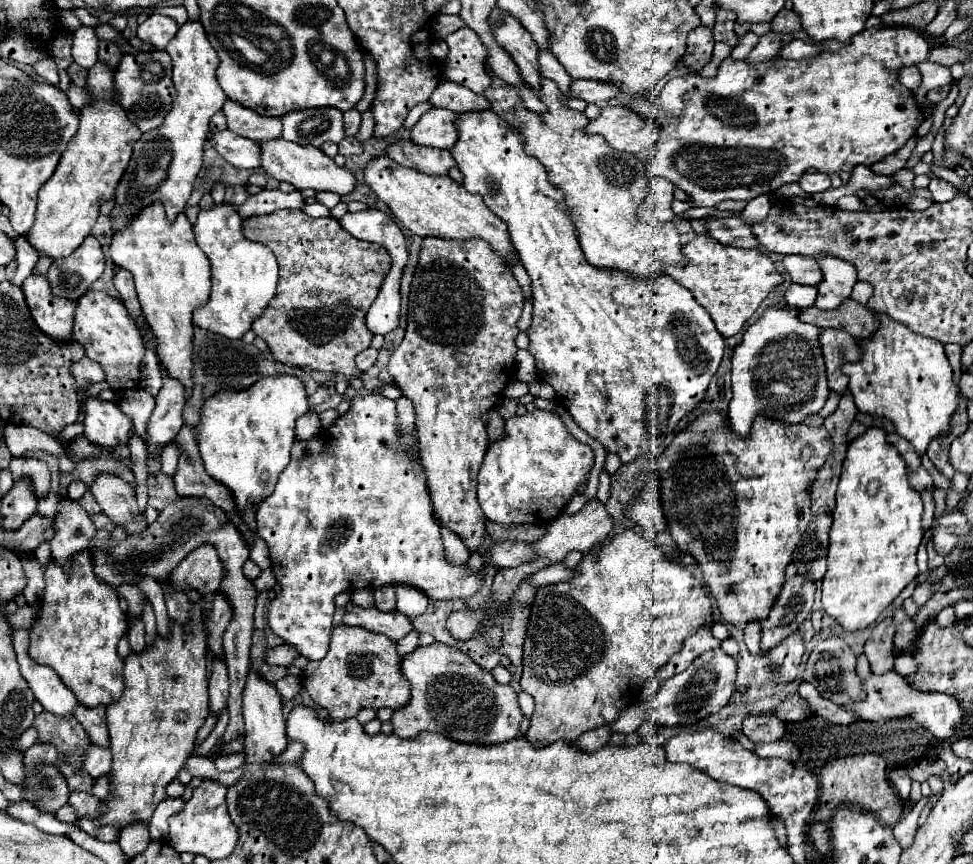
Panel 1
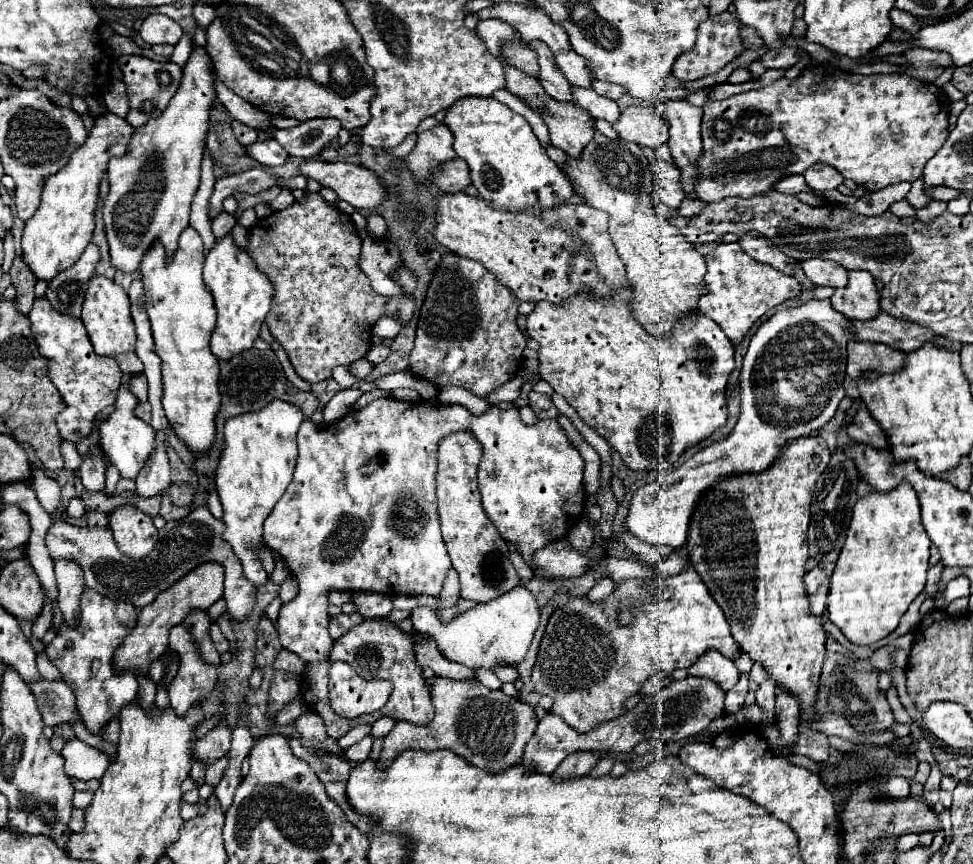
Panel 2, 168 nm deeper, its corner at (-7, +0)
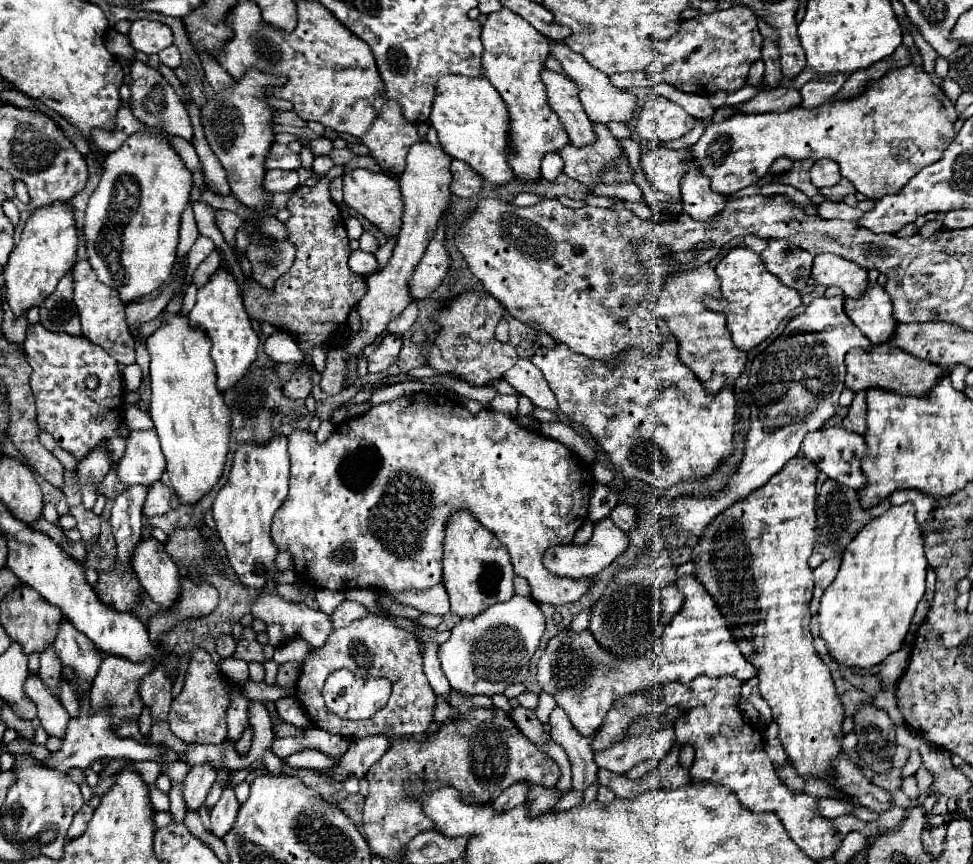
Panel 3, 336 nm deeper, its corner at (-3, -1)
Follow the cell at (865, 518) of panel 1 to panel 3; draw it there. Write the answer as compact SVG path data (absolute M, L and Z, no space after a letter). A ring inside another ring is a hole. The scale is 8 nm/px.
M904 503L900 507L890 507L884 515L866 523L856 537L848 543L838 575L830 587L826 587L820 599L820 637L828 643L830 655L844 665L872 667L884 661L890 653L902 647L902 641L908 633L912 615L918 601L922 599L926 587L926 557L924 557L924 539L918 521L914 519L914 505Z

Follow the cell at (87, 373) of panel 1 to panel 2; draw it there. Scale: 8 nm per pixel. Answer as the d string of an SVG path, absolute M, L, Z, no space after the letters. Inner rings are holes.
M38 298L28 314L30 330L36 340L40 356L48 360L48 378L58 388L64 404L68 406L56 416L58 432L64 440L80 442L92 432L92 424L96 416L116 400L116 392L122 380L122 370L114 362L114 358L98 356L92 348L92 342L84 330L82 320L66 318L58 314L46 298Z

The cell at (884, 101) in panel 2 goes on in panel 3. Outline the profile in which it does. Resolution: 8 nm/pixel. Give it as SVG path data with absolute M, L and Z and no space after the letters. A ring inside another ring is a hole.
M904 67L888 71L876 83L868 83L866 89L850 99L828 99L820 107L806 109L796 105L784 113L742 113L734 111L720 123L710 123L698 143L694 155L700 161L702 171L708 171L712 179L712 191L720 195L732 195L748 185L758 183L770 169L770 165L786 155L790 161L818 161L832 159L840 165L842 177L854 183L856 191L866 197L882 199L884 195L898 193L924 165L930 165L942 157L942 151L956 137L956 109L944 91L932 83L922 67Z

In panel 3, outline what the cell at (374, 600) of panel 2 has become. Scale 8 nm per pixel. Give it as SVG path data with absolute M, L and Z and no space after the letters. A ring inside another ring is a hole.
M346 599L346 601L342 601L342 603L338 605L338 609L330 615L330 619L332 619L334 629L338 629L338 627L350 625L354 619L360 619L360 617L364 617L364 615L368 615L368 613L370 613L370 611L368 611L362 603Z

